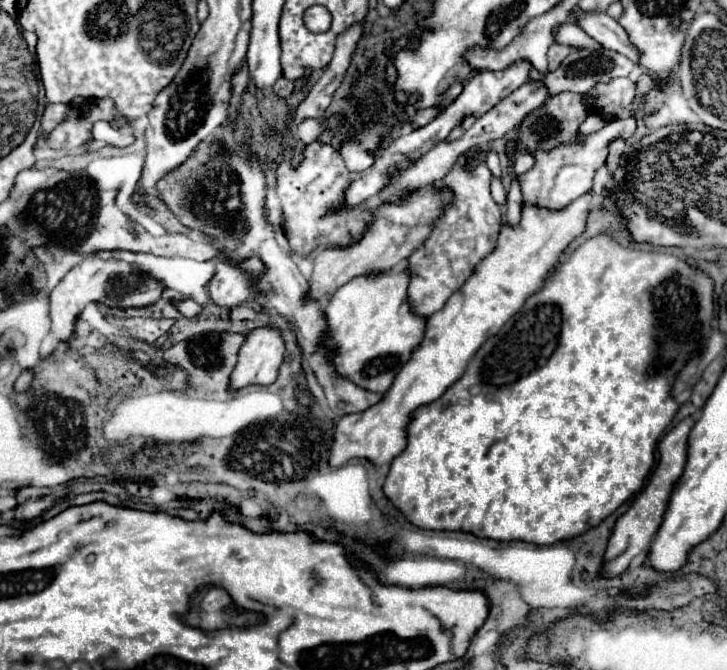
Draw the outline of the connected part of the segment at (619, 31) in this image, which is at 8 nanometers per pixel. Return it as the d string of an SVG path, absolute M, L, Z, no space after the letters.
M579 13L577 25L587 35L591 35L597 43L601 43L605 49L623 53L639 67L639 59L641 59L639 49L629 41L625 29L615 19L611 19L607 13Z

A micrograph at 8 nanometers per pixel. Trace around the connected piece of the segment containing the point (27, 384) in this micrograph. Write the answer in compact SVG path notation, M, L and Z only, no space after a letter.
M27 369L19 375L19 379L15 381L15 391L17 393L23 393L23 391L29 391L31 389L31 381L33 381L33 371Z

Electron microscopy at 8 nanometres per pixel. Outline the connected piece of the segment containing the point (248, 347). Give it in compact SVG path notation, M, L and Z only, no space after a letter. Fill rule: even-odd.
M257 327L249 331L231 377L233 389L245 385L271 385L277 379L283 355L285 339L279 329Z

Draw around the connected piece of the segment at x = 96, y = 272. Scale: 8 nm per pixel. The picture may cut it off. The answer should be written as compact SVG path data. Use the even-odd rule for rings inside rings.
M97 257L85 259L83 263L73 267L49 295L51 331L47 333L47 337L41 343L41 349L39 349L41 359L47 359L57 349L59 343L69 341L69 337L75 331L75 323L87 303L101 301L101 303L107 303L109 307L123 307L123 309L145 307L145 305L155 303L159 299L161 291L163 291L163 285L159 281L155 281L147 275L133 275L127 261L115 261L115 259L101 261Z

